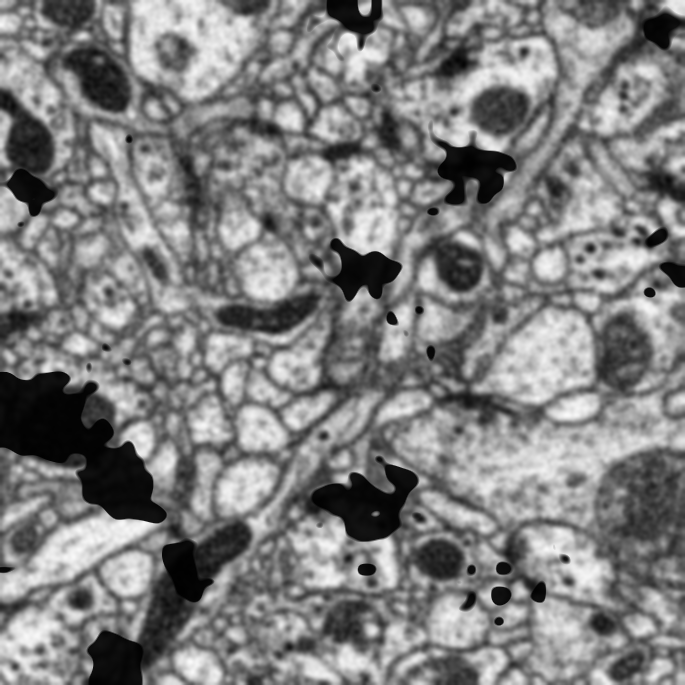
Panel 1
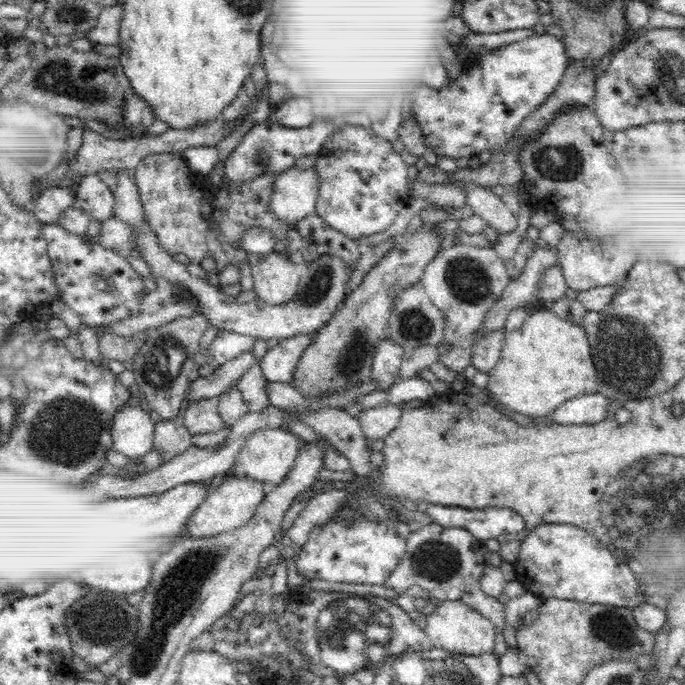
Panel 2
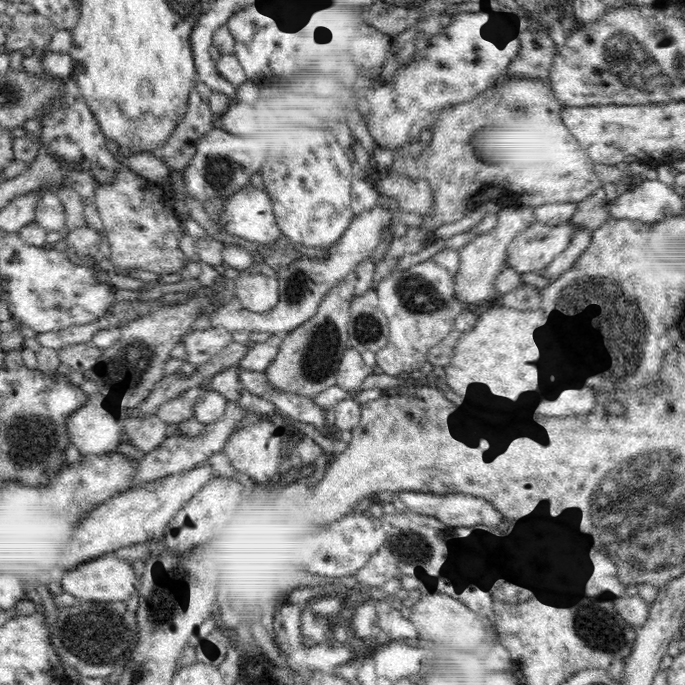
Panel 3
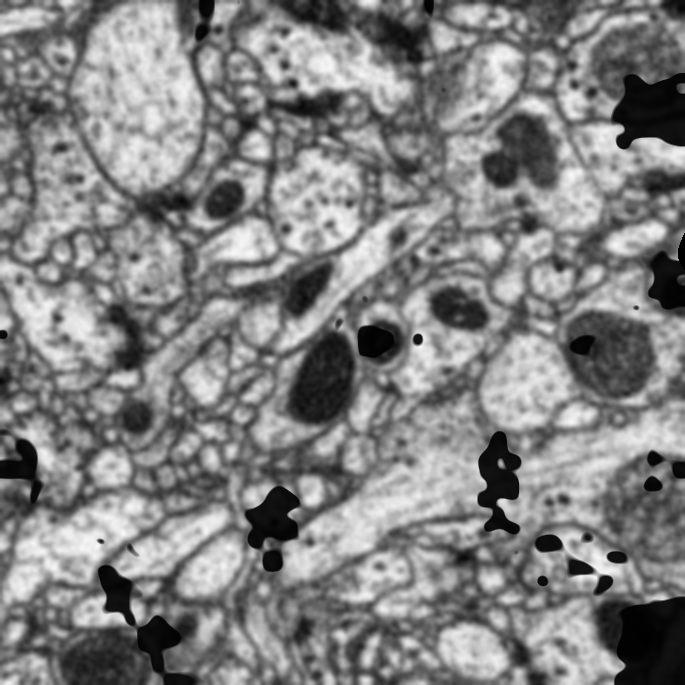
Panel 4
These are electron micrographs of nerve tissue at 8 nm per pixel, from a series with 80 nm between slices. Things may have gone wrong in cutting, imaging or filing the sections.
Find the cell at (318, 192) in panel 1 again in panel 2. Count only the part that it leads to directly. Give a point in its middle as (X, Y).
(294, 193)

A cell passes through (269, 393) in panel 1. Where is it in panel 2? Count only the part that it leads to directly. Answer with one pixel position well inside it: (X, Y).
(252, 385)

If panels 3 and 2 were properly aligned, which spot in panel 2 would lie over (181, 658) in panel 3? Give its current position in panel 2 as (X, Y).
(193, 647)

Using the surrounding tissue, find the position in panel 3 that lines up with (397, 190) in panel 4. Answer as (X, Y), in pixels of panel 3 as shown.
(377, 175)

